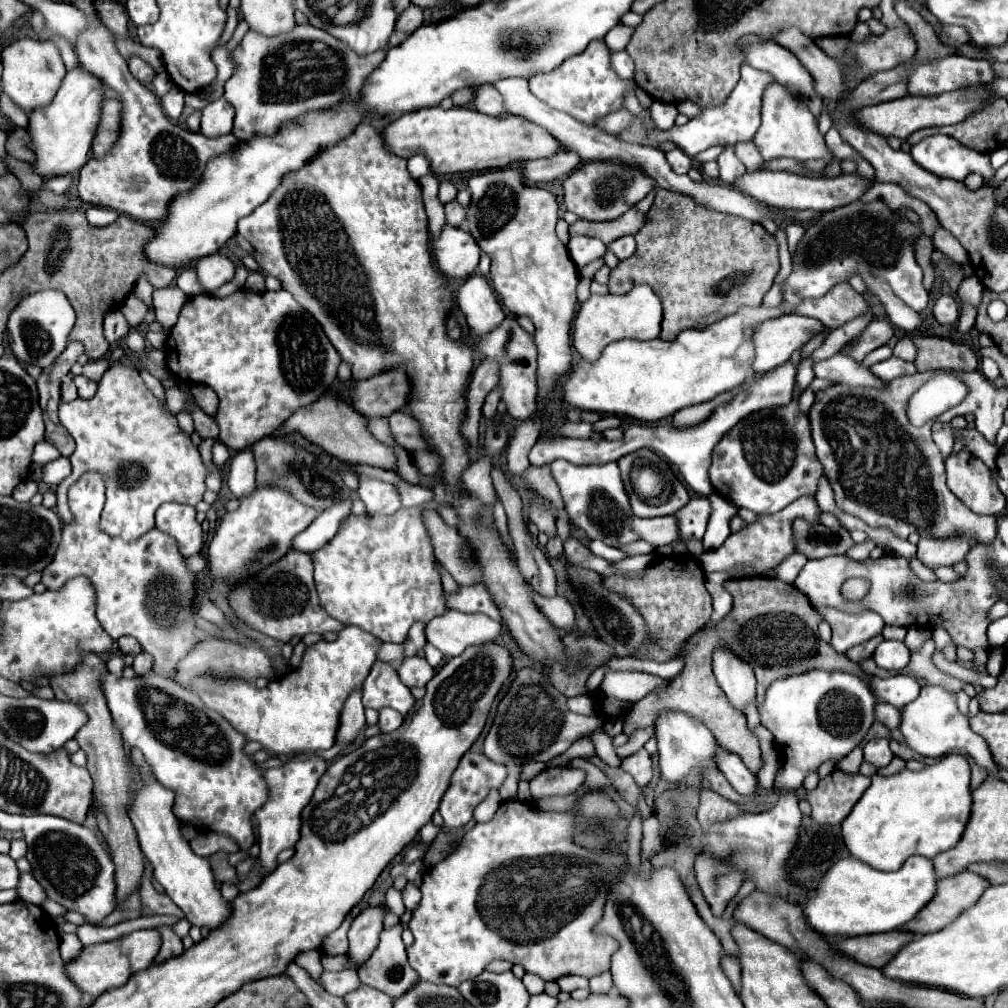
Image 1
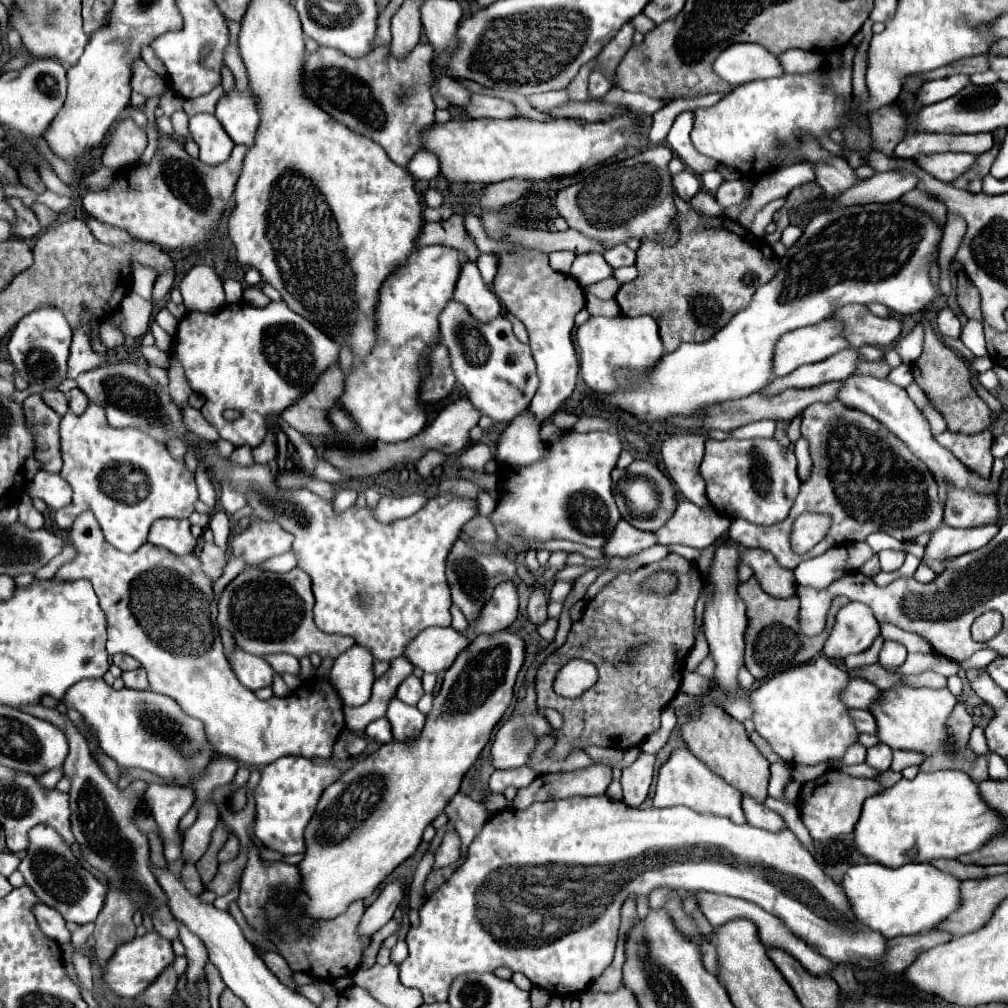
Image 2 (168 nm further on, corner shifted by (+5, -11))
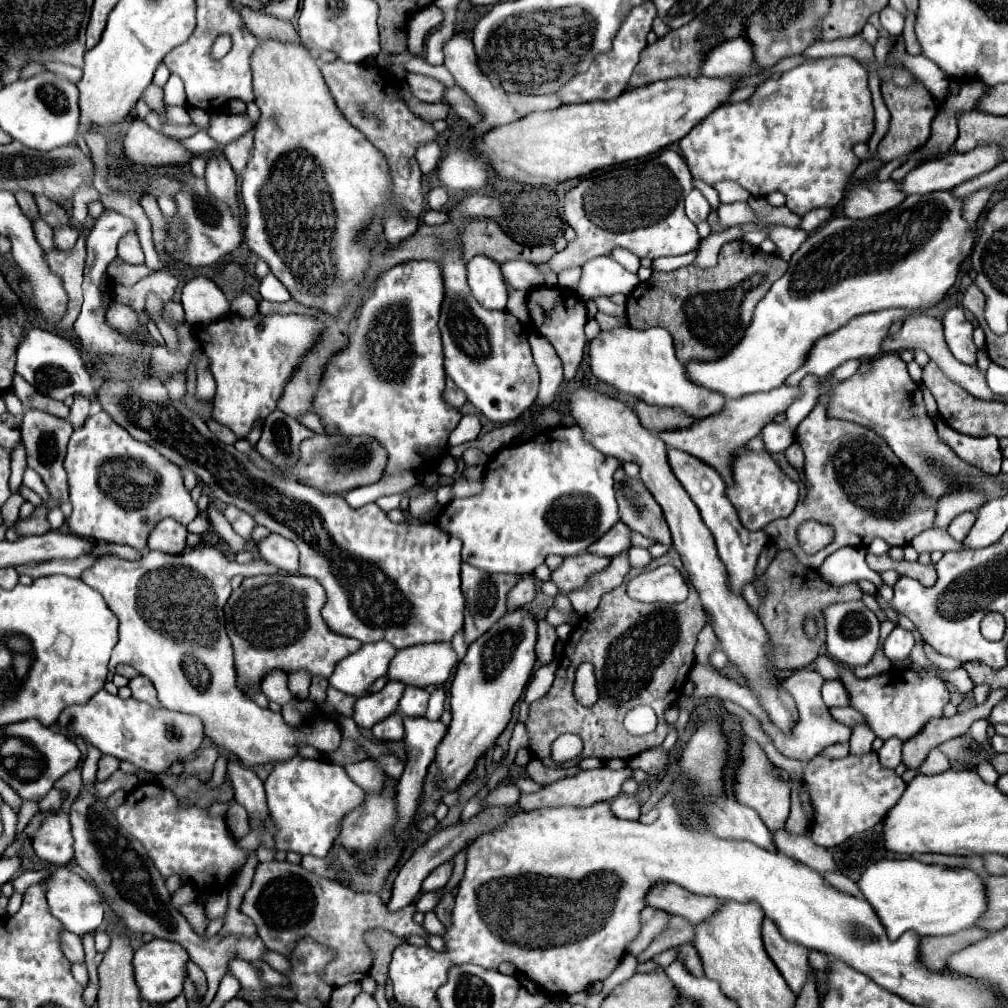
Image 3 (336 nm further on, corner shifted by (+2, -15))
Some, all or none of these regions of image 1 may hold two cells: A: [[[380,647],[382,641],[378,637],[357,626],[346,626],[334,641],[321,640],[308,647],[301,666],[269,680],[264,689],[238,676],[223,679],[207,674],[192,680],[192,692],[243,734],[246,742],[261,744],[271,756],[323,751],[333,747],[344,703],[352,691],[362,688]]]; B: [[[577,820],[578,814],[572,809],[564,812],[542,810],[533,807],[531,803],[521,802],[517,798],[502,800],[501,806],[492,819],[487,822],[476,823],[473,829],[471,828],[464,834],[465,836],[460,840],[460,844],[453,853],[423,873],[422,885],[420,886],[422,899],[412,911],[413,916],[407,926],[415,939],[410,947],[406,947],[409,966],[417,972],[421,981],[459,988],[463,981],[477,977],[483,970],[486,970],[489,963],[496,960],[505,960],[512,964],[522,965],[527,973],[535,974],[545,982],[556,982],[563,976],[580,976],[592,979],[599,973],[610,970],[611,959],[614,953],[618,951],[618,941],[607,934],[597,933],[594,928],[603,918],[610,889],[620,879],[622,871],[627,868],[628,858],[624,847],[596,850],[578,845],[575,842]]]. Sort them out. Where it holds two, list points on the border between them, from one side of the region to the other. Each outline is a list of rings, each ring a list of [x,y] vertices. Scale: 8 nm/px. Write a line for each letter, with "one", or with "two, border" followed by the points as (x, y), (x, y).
A: one
B: one

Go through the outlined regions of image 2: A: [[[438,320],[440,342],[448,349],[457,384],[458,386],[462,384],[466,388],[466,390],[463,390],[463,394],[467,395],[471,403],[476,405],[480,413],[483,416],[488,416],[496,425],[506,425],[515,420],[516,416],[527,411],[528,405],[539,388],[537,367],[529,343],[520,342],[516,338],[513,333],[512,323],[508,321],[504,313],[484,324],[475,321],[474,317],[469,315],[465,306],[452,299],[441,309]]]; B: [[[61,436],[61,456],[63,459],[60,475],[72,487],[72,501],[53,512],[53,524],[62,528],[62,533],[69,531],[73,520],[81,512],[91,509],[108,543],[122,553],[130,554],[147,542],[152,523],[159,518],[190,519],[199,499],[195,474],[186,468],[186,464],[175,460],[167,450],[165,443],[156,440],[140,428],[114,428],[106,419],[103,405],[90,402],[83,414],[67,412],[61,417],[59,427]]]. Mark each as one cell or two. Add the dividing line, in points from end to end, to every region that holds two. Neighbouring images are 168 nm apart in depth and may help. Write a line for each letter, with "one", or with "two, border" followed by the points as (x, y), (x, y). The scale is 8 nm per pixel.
A: one
B: one

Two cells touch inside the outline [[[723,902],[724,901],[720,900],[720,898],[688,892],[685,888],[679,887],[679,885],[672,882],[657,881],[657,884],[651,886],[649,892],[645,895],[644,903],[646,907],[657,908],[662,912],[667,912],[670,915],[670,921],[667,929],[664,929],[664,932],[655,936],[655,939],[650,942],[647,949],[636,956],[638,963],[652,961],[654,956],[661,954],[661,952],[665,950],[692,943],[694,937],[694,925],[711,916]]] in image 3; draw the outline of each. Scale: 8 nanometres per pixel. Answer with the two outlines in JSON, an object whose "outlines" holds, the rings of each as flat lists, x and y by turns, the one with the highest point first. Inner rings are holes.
{"outlines":[[[657,881,644,897,646,907,667,912,670,917,682,916,693,925,711,916,723,902,720,898,688,892,685,888,666,881]],[[672,916,664,932,655,936,649,946,636,957,638,963,652,961,652,958,665,950,677,948,683,944,692,943,694,937,694,925,682,916]]]}

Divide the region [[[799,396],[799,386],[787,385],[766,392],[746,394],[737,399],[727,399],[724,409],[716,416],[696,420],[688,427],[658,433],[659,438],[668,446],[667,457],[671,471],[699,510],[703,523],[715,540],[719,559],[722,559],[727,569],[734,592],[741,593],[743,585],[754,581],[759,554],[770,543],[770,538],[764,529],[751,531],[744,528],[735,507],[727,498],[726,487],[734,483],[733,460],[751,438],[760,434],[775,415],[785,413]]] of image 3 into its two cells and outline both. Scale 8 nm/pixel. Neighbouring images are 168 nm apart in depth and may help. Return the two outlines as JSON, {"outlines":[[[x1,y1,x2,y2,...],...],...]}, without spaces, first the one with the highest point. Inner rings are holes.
{"outlines":[[[781,385,766,392,746,394,737,399,727,399,726,405,720,414,696,420,688,427,675,430,666,430,658,433,659,438,668,448,682,450,686,454,695,456,705,464,711,465,721,475,726,487,734,483,732,479,733,460,736,454,744,449,745,444,761,433,762,428,769,424,775,415,784,412,790,404,800,396,800,388]],[[668,448,667,457,675,478,682,484,684,492,687,492,699,510,703,523,709,528,715,540,719,559,722,559,727,569,731,589,741,593,743,585,755,579,757,560,761,551,770,543,769,535,764,532,764,529,751,531,744,528,744,524,739,521,735,507,727,498,725,481,715,468,676,448]]]}

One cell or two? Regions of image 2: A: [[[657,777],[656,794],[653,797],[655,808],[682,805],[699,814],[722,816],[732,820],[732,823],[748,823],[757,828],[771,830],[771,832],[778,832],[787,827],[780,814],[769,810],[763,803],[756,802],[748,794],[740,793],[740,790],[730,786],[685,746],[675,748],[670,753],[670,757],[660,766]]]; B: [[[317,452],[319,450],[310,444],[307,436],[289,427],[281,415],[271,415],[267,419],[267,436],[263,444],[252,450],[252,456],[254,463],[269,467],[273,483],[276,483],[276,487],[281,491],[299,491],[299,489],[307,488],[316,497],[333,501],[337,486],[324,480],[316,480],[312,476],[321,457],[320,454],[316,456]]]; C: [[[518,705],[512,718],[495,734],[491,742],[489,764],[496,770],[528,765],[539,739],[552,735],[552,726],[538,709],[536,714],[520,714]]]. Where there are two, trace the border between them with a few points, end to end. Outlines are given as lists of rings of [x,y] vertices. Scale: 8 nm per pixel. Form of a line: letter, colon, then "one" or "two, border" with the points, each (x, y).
A: two, border (742, 793), (740, 807), (747, 822)
B: one
C: one

